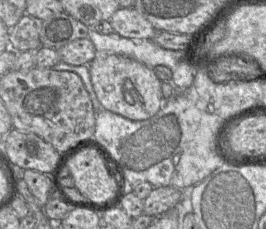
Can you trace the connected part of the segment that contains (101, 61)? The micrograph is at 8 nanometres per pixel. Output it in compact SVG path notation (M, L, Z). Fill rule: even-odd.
M99 55L89 64L92 87L101 106L132 121L156 115L164 104L161 81L152 68L122 55Z

